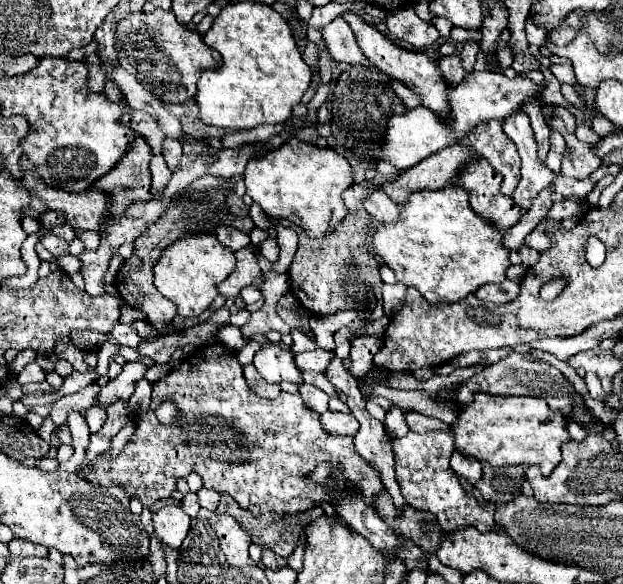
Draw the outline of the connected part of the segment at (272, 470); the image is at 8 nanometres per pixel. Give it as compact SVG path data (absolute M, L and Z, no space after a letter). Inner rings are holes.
M224 343L198 347L180 367L154 383L148 411L132 417L132 421L136 429L120 455L112 461L98 463L86 475L86 481L118 485L128 499L138 497L144 507L152 507L160 499L170 499L176 491L176 481L194 471L204 479L206 487L214 487L218 493L230 493L252 515L272 511L284 517L304 513L322 503L332 505L326 487L310 481L310 471L320 463L338 465L332 479L346 481L370 507L376 507L376 497L384 491L378 471L354 451L352 439L324 431L320 415L308 409L300 395L280 393L270 401L252 393L242 375L236 351ZM164 401L172 401L180 411L176 425L164 427L156 421L156 409Z

